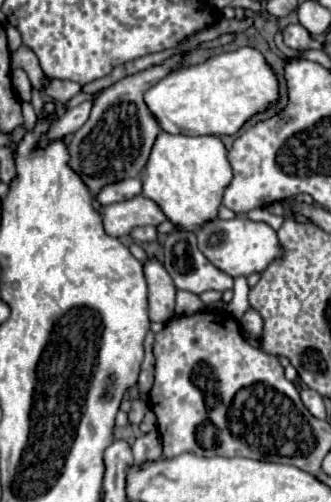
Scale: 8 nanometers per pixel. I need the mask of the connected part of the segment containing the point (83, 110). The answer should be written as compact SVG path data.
M85 100L85 102L81 102L79 106L67 110L67 112L51 126L47 138L45 138L41 144L45 144L47 140L63 138L63 136L69 136L69 134L77 132L77 130L87 122L87 116L91 114L91 104L93 104L93 100Z

